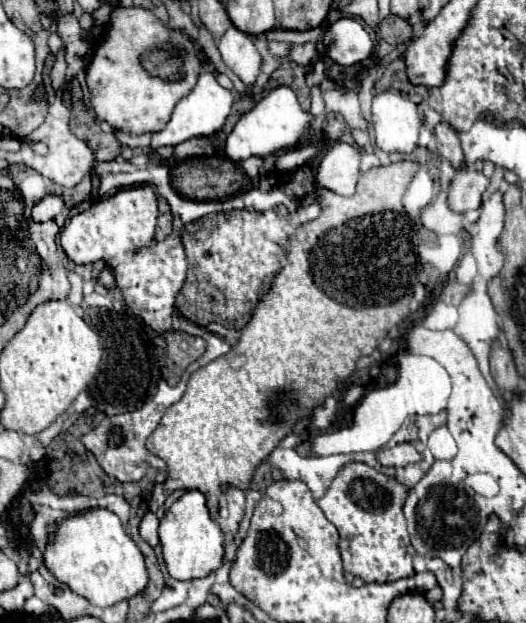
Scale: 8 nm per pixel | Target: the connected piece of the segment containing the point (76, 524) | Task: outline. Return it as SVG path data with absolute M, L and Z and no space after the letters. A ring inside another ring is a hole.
M90 509L64 521L54 533L54 543L44 551L44 563L52 575L96 607L110 607L142 593L148 585L144 555L126 535L118 515L108 509Z

